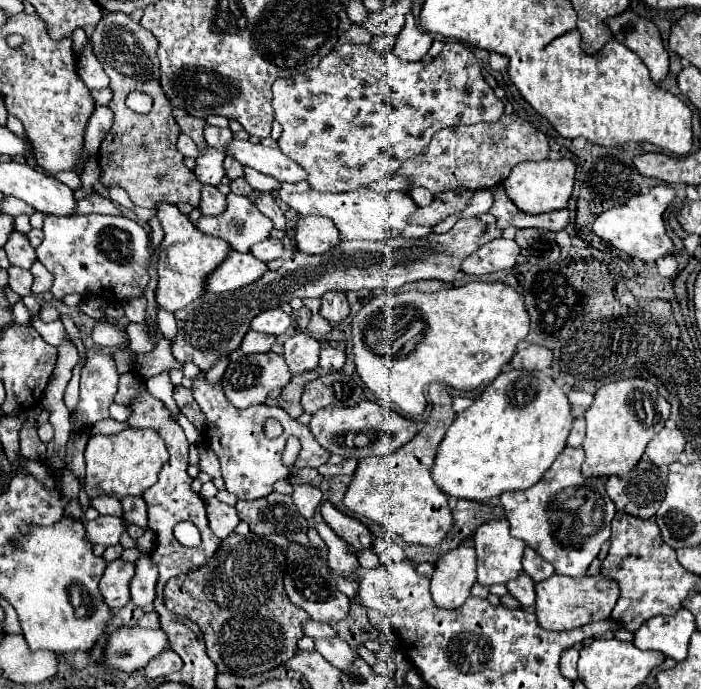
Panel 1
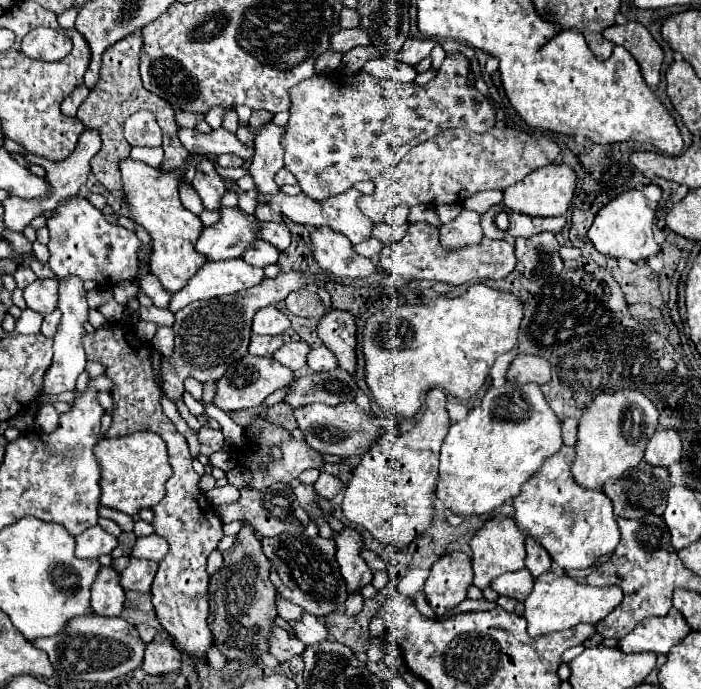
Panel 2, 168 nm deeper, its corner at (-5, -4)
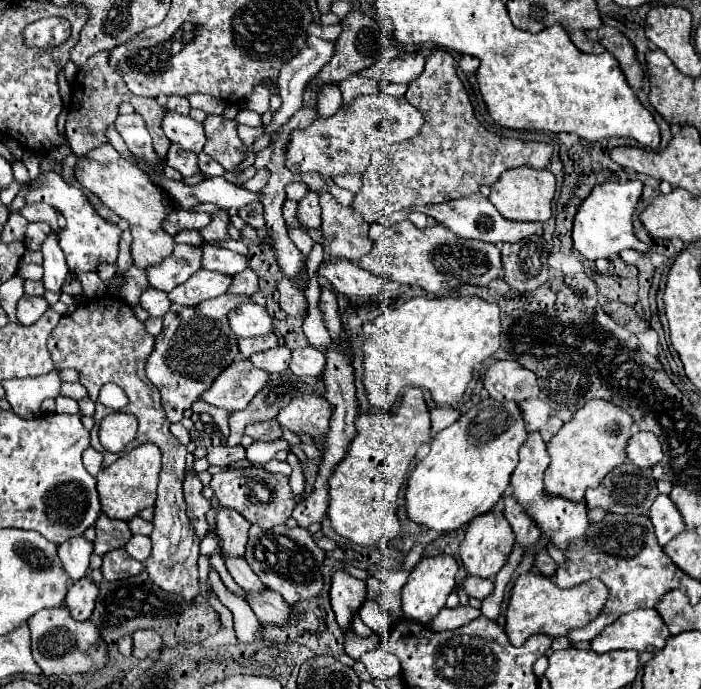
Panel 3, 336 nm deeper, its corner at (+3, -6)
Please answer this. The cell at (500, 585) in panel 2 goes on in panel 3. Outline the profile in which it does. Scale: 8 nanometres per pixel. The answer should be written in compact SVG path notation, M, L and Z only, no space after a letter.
M468 577L468 579L464 579L464 589L470 597L486 599L494 591L494 581L482 579L482 577Z

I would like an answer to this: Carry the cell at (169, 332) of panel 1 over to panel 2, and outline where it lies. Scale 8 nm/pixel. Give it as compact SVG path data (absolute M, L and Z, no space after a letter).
M240 259L216 261L216 265L204 265L200 271L180 289L170 303L170 311L176 313L184 305L198 299L212 299L254 287L264 279L264 271L246 265Z

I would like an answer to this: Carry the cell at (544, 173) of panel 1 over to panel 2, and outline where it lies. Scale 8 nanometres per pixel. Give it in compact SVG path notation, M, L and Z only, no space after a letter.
M546 165L546 167L534 169L522 181L508 187L504 191L502 203L508 209L524 213L524 215L558 217L558 215L566 215L568 205L570 205L570 201L574 197L574 189L576 189L576 173L568 165Z

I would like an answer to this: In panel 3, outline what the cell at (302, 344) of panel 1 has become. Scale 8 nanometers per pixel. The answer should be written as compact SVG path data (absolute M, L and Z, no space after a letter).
M278 345L274 349L268 349L268 351L262 351L262 353L256 353L250 357L250 361L264 369L264 371L286 371L288 369L288 363L290 363L290 355L292 351L286 347L286 345Z

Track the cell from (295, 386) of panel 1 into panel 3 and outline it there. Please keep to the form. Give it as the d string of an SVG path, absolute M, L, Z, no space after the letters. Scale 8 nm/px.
M278 419L272 421L260 421L260 423L250 423L246 427L246 435L258 439L258 441L274 441L282 437L282 425Z

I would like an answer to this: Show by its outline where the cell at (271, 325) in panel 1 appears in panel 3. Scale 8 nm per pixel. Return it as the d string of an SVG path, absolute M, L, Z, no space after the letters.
M246 303L228 315L230 327L238 337L260 337L274 331L272 317L256 303Z

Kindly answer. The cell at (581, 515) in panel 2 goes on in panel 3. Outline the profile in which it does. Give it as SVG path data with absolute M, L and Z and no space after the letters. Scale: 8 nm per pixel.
M534 431L528 435L528 441L522 445L520 449L520 463L512 473L512 495L516 501L520 501L520 507L524 509L524 513L536 523L536 527L540 529L540 533L548 539L548 543L552 543L554 547L558 547L562 553L568 551L570 541L586 539L586 531L590 527L590 517L588 517L588 507L586 503L576 503L558 495L548 495L544 491L544 471L550 463L550 455L546 449L546 443L542 441L540 433Z

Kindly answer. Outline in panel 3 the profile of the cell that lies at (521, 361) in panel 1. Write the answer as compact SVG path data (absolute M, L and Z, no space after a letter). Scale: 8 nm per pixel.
M496 361L486 369L484 387L492 399L524 401L538 395L536 375L516 361Z

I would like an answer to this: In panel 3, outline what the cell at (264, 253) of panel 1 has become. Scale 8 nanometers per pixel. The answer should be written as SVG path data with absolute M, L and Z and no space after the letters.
M204 245L204 261L202 267L210 269L210 271L220 271L220 273L228 273L228 275L236 275L242 273L244 269L248 269L250 265L248 255L242 253L234 253L230 249L218 247L218 245Z

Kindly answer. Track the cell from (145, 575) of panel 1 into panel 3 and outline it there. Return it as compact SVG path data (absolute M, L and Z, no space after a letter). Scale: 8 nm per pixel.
M116 549L116 551L108 551L102 563L102 573L106 581L116 581L116 579L128 579L128 575L138 575L140 571L144 571L144 563L132 559L126 549Z

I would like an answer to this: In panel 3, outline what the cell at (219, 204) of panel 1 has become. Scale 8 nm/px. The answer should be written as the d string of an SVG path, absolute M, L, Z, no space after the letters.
M170 145L170 151L166 155L166 163L170 167L174 167L176 171L180 171L182 177L192 177L192 175L198 175L200 169L198 169L198 157L196 153L192 151L184 151L180 149L178 145Z

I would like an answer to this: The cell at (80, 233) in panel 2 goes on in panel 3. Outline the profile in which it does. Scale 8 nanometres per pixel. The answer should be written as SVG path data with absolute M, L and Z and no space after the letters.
M50 173L50 175L40 175L36 181L32 181L30 193L32 193L32 201L44 201L64 215L66 227L60 227L56 235L58 235L60 249L66 255L66 263L76 277L88 271L96 271L98 265L102 263L108 263L108 265L116 263L122 231L114 223L108 223L94 211L94 207L86 199L82 189L68 185L58 173Z

